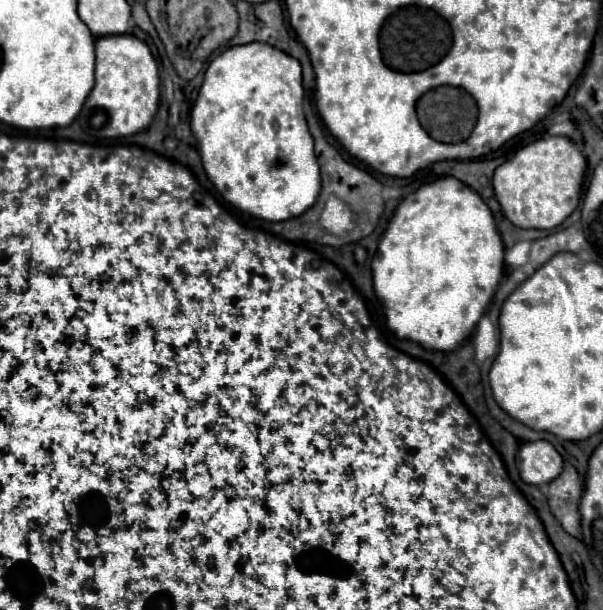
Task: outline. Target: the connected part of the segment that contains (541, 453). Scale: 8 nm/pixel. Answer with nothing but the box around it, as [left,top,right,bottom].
[517,440,563,484]

